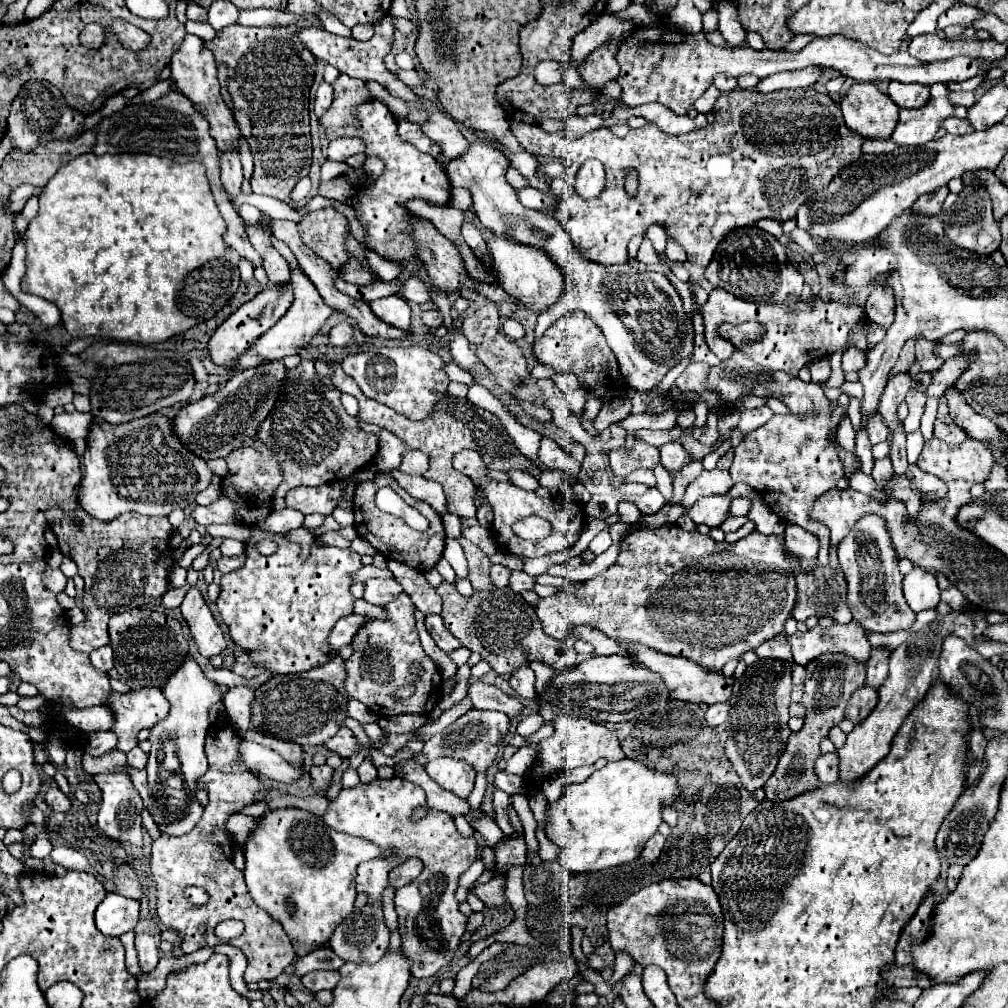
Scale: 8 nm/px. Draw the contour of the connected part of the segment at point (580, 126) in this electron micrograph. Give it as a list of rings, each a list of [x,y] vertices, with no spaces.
[[[594,114],[594,116],[572,116],[566,124],[566,134],[568,134],[568,140],[574,142],[576,138],[582,138],[584,134],[592,132],[592,130],[598,130],[604,126],[604,120],[600,114]]]

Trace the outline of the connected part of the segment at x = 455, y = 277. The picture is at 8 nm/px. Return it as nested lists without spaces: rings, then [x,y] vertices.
[[[414,216],[416,218],[416,244],[420,246],[420,260],[424,262],[424,268],[428,270],[428,278],[430,278],[430,284],[440,288],[440,290],[468,290],[468,288],[474,288],[476,292],[482,292],[486,298],[494,300],[496,304],[502,304],[502,302],[510,302],[510,296],[498,286],[498,284],[482,284],[482,282],[470,282],[470,276],[466,274],[466,268],[464,268],[464,260],[460,258],[460,252],[456,250],[456,246],[446,240],[430,220],[426,218],[420,218],[420,216]]]

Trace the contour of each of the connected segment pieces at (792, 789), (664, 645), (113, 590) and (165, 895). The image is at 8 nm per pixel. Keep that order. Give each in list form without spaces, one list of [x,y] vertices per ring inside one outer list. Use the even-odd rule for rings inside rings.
[[[826,654],[818,662],[812,662],[806,666],[808,676],[804,682],[804,696],[800,704],[808,710],[804,716],[804,726],[798,732],[792,732],[786,750],[774,770],[774,774],[764,784],[766,800],[780,802],[788,798],[796,798],[808,790],[818,788],[818,778],[814,774],[814,762],[820,756],[820,742],[828,736],[832,726],[838,726],[838,722],[844,718],[846,702],[852,694],[852,690],[858,690],[864,686],[866,680],[866,668],[864,664],[856,664],[856,660],[848,658],[846,654]]]
[[[634,526],[620,542],[620,556],[614,566],[588,582],[564,588],[556,596],[542,598],[536,604],[536,614],[544,632],[558,640],[566,640],[574,626],[590,624],[608,638],[642,642],[658,652],[688,658],[704,668],[722,670],[728,660],[738,658],[780,634],[796,598],[796,570],[786,558],[784,534],[762,536],[752,532],[752,542],[750,538],[740,542],[742,544],[730,544],[730,572],[720,572],[726,566],[728,556],[726,550],[708,536],[700,532],[684,532],[678,526],[662,526],[658,530]]]
[[[48,510],[48,524],[58,538],[58,548],[64,556],[72,558],[78,574],[84,578],[84,614],[86,622],[70,628],[70,644],[76,652],[90,654],[96,648],[110,644],[108,620],[116,612],[140,608],[158,600],[168,588],[168,570],[174,564],[168,538],[172,526],[162,516],[142,516],[126,512],[112,522],[90,518],[84,510],[76,510],[82,526],[74,526],[62,510]]]
[[[222,718],[220,722],[214,722],[208,728],[208,738],[206,738],[206,756],[208,756],[208,772],[196,780],[198,788],[204,788],[210,796],[210,804],[206,806],[202,820],[198,826],[180,838],[170,838],[166,836],[164,842],[156,840],[152,844],[152,880],[156,882],[156,892],[158,892],[158,918],[166,928],[178,930],[182,936],[182,952],[192,954],[200,950],[202,946],[216,946],[220,940],[214,936],[216,924],[236,918],[246,924],[246,930],[240,938],[230,940],[228,944],[240,948],[246,958],[248,958],[248,968],[244,972],[244,982],[262,982],[262,980],[272,980],[278,974],[284,972],[288,964],[294,962],[296,950],[290,942],[290,938],[284,934],[284,928],[280,922],[276,922],[266,910],[260,910],[254,902],[252,896],[248,894],[244,874],[236,870],[232,862],[234,854],[234,844],[230,834],[226,832],[226,818],[236,814],[240,808],[248,806],[254,802],[256,792],[260,790],[260,780],[252,776],[244,766],[240,766],[240,734],[232,726],[228,718]],[[186,886],[200,886],[210,894],[210,902],[196,908],[184,898],[184,888]],[[206,922],[208,932],[206,936],[200,934],[198,926]]]

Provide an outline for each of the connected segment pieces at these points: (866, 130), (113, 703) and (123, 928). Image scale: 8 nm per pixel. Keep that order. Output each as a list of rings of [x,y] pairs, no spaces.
[[[856,82],[844,94],[840,108],[846,126],[864,138],[890,138],[898,120],[898,106],[872,83]]]
[[[140,688],[126,694],[114,692],[108,696],[104,706],[108,706],[114,714],[112,732],[118,736],[116,750],[122,752],[130,752],[138,744],[138,732],[166,718],[170,710],[170,704],[160,688]]]
[[[108,894],[104,902],[96,908],[96,928],[104,936],[122,936],[138,924],[138,910],[140,902],[120,896]]]

